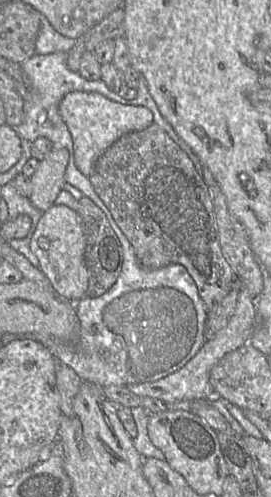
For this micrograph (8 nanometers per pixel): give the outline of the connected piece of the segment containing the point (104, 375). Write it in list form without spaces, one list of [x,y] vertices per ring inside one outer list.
[[[24,101],[25,120],[16,129],[21,139],[34,142],[39,137],[49,139],[55,148],[66,148],[69,152],[65,181],[84,196],[90,198],[105,214],[111,228],[119,239],[123,251],[123,264],[115,284],[97,298],[83,297],[75,303],[75,312],[80,322],[80,338],[76,345],[56,344],[49,348],[57,361],[61,361],[82,379],[104,387],[106,385],[126,386],[128,384],[154,382],[181,369],[205,343],[207,311],[200,298],[197,286],[188,271],[179,264],[170,264],[156,270],[143,269],[137,262],[131,243],[117,225],[111,212],[95,192],[90,180],[75,164],[74,145],[71,133],[62,119],[59,108],[37,106]]]

